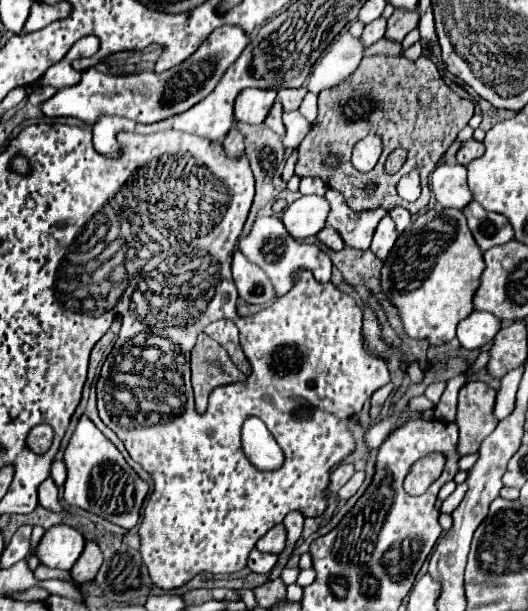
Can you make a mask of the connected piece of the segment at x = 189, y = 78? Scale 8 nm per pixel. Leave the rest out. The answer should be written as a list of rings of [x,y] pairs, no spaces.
[[[223,26],[217,28],[191,58],[187,58],[185,62],[163,74],[141,72],[131,76],[107,76],[97,72],[95,68],[89,68],[83,72],[83,78],[77,86],[59,90],[53,98],[41,104],[41,110],[49,118],[73,116],[89,126],[93,126],[93,122],[97,122],[101,114],[117,114],[141,124],[161,122],[201,102],[217,86],[219,78],[233,64],[233,60],[237,60],[247,42],[249,38],[239,26]]]

